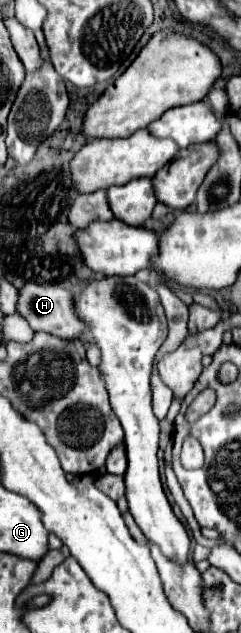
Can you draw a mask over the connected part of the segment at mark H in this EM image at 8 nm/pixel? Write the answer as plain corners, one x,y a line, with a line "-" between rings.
26,283
20,289
20,299
18,299
18,313
28,319
30,327
34,331
46,331
52,333
60,339
80,339
86,331
88,325
76,315
76,307
72,307
74,295
62,287
56,285
38,285
38,283

